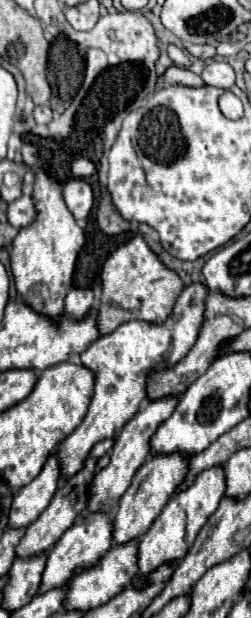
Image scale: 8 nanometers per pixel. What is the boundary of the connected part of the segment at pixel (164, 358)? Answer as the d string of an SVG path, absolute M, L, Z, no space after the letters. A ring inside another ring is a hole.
M192 282L176 298L172 314L164 322L152 324L146 320L128 320L112 334L96 340L82 354L82 364L96 374L94 396L82 424L60 444L60 456L64 456L64 478L70 478L84 466L84 460L96 442L114 438L118 430L140 410L140 404L148 400L146 382L150 374L172 368L184 360L204 326L208 294L210 290L206 284Z

